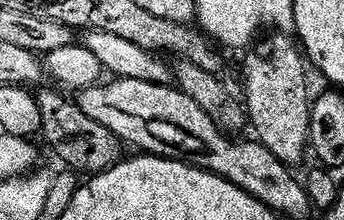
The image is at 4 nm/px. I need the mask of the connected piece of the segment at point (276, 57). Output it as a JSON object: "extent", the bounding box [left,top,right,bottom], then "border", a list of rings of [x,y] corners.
{"extent":[244,32,312,167],"border":[[[274,32],[257,43],[259,58],[250,59],[244,68],[244,82],[246,84],[246,100],[244,106],[249,117],[249,123],[255,128],[255,137],[264,147],[268,148],[278,160],[291,167],[297,167],[304,152],[308,150],[310,135],[310,114],[312,95],[308,92],[308,80],[304,66],[304,56],[299,47],[282,32]]]}

